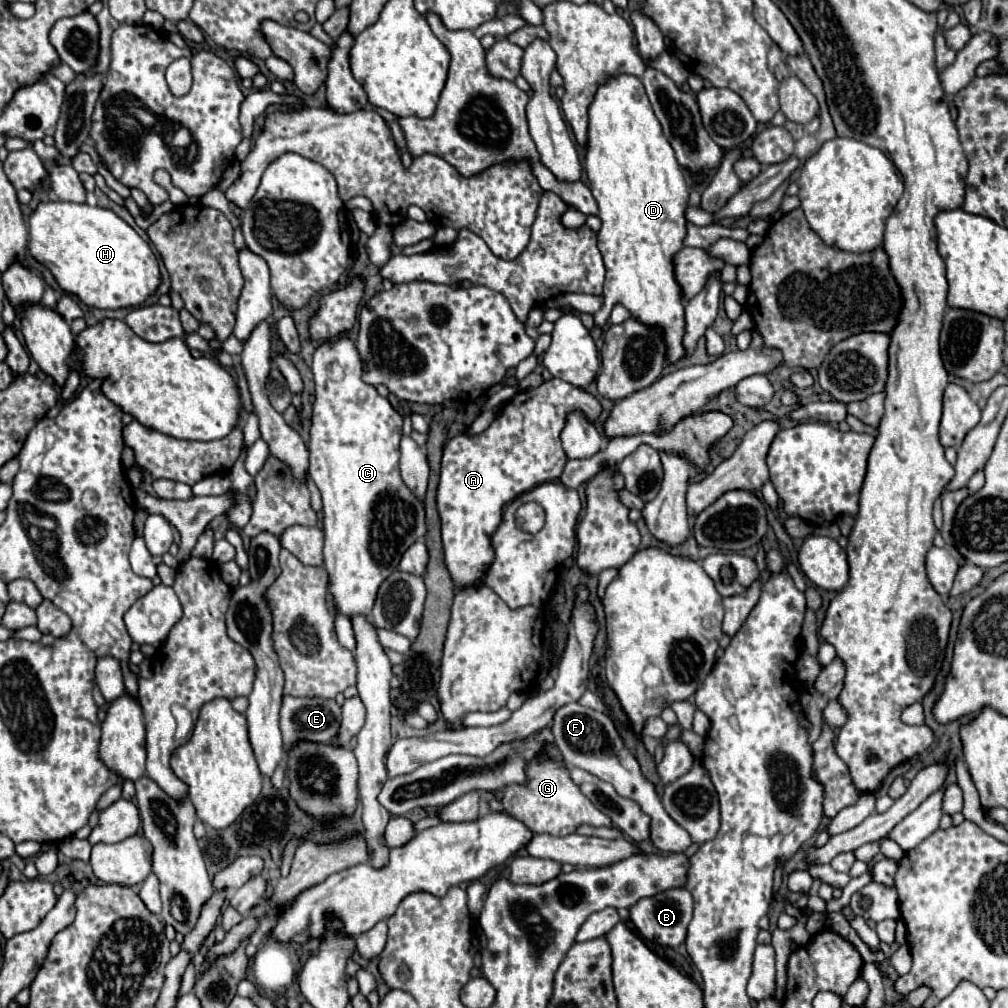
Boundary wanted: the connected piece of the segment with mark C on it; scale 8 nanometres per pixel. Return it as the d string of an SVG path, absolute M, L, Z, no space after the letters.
M347 337L321 343L311 369L315 375L315 403L309 475L323 497L325 569L341 613L347 617L355 613L369 615L377 589L399 565L401 551L425 537L425 509L399 473L403 417L373 385L363 381L357 345Z

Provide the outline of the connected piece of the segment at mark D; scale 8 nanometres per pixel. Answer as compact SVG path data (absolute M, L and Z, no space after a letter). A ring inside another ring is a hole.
M613 75L607 79L607 83L599 85L591 105L589 105L589 131L587 131L587 155L585 155L585 171L587 171L587 177L589 177L589 187L593 191L593 197L599 205L599 219L601 219L601 231L599 231L599 251L603 255L603 263L605 263L605 269L607 269L607 275L605 275L605 305L593 315L593 329L589 329L591 337L593 339L599 339L599 325L603 327L609 319L609 313L613 309L615 303L623 303L633 317L637 317L639 321L643 321L645 325L659 325L663 327L663 331L667 333L667 357L671 363L679 361L683 357L683 303L681 303L681 289L675 281L675 275L673 275L673 261L671 257L683 247L683 237L687 233L685 229L685 209L687 209L687 201L689 201L689 189L687 189L687 181L685 181L685 173L681 171L677 159L675 159L675 153L669 145L669 141L665 139L663 131L661 131L661 123L659 119L655 117L653 109L651 109L651 103L647 99L647 93L645 93L645 87L641 83L639 77L633 77L633 75Z

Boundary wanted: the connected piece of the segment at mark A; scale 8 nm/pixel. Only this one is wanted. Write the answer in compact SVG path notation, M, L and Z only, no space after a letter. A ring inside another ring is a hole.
M551 379L533 391L519 391L483 433L469 435L465 431L443 445L437 508L441 515L445 563L457 591L463 585L479 583L487 565L493 561L489 537L501 523L503 505L539 483L561 477L567 455L561 447L559 433L571 409L581 409L591 421L601 413L601 405L593 395L567 381Z

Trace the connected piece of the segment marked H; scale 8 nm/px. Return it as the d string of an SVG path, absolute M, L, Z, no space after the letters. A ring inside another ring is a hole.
M47 201L39 203L29 217L29 253L43 263L59 287L71 295L77 295L85 305L97 309L121 309L139 307L161 283L157 259L147 241L143 241L121 217L103 207L89 207L87 203Z

